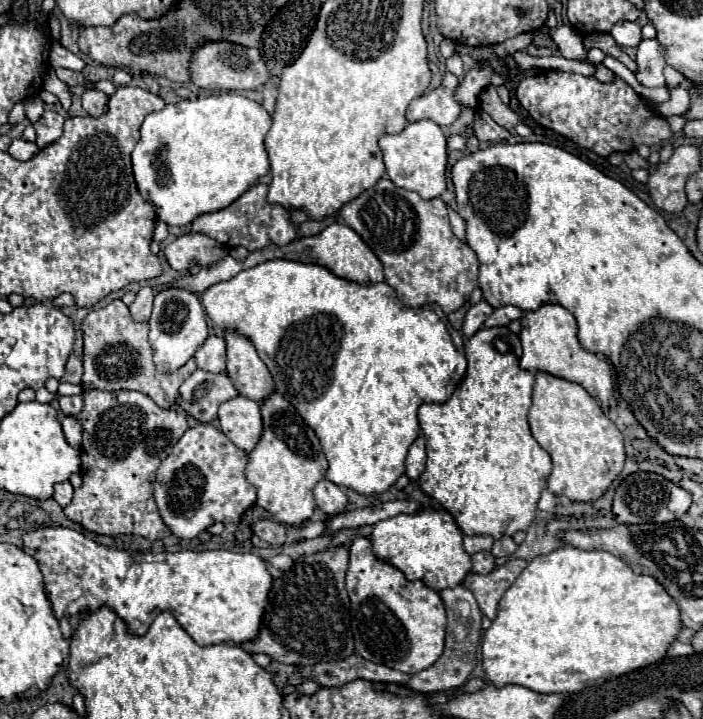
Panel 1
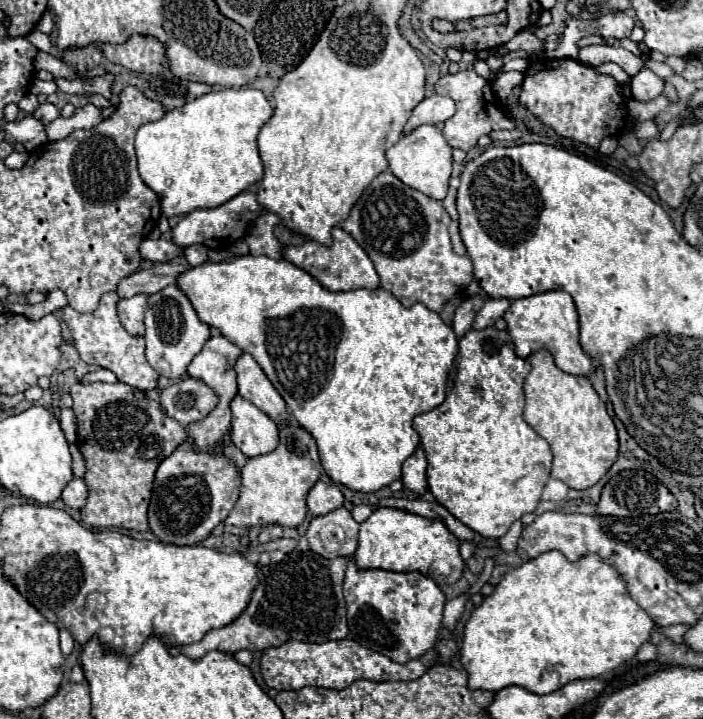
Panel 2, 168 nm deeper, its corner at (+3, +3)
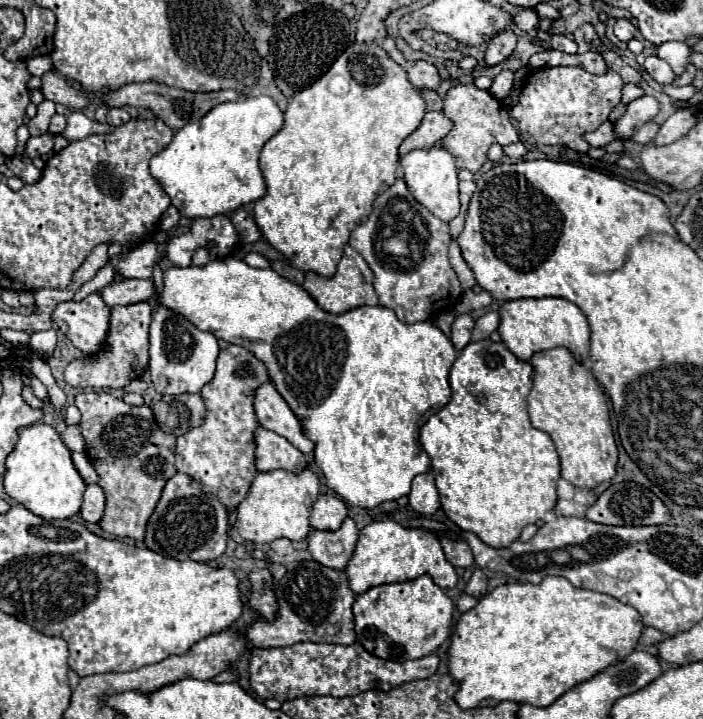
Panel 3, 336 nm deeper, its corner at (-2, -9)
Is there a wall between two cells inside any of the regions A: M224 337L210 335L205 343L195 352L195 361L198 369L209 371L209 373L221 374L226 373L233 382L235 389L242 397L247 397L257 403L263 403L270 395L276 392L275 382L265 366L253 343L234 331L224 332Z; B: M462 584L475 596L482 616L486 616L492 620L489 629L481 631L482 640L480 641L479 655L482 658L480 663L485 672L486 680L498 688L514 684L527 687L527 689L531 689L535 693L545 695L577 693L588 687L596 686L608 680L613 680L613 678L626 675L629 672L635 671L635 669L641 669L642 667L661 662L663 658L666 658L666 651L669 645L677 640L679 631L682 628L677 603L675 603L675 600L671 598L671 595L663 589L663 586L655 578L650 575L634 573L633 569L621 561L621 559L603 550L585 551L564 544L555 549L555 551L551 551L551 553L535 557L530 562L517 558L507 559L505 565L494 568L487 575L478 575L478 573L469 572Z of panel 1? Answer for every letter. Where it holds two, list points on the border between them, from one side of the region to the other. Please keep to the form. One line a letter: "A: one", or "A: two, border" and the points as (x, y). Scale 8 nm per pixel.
A: two, border (224, 337), (225, 355), (226, 372)
B: two, border (527, 561), (526, 565), (498, 600), (496, 614), (491, 619)

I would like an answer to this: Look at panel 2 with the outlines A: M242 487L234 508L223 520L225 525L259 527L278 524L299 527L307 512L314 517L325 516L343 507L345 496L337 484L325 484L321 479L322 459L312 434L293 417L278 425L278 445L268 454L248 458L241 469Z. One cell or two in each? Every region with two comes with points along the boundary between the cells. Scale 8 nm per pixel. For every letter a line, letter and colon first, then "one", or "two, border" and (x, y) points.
A: two, border (319, 479), (307, 492), (306, 507), (309, 511)

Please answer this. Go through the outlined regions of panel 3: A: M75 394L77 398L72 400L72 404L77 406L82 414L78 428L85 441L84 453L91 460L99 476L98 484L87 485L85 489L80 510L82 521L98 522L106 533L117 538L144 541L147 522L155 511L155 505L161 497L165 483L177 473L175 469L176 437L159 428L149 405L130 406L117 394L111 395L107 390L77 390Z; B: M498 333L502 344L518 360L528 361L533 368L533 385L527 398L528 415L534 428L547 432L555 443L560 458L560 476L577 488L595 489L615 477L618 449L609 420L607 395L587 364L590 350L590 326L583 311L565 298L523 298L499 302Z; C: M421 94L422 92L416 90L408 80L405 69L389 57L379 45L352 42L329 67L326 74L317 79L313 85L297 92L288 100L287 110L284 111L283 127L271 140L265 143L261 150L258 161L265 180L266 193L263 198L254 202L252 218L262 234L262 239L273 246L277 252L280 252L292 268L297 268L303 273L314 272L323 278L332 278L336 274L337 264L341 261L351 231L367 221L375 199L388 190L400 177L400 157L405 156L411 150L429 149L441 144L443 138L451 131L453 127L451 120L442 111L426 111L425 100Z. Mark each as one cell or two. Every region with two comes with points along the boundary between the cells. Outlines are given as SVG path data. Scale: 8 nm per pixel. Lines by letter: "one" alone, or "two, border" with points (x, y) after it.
A: two, border (97, 485), (105, 494), (104, 511), (98, 523)
B: two, border (527, 360), (537, 351), (563, 345), (579, 361), (586, 363)
C: two, border (426, 111), (417, 127), (398, 146), (397, 152), (400, 156)

